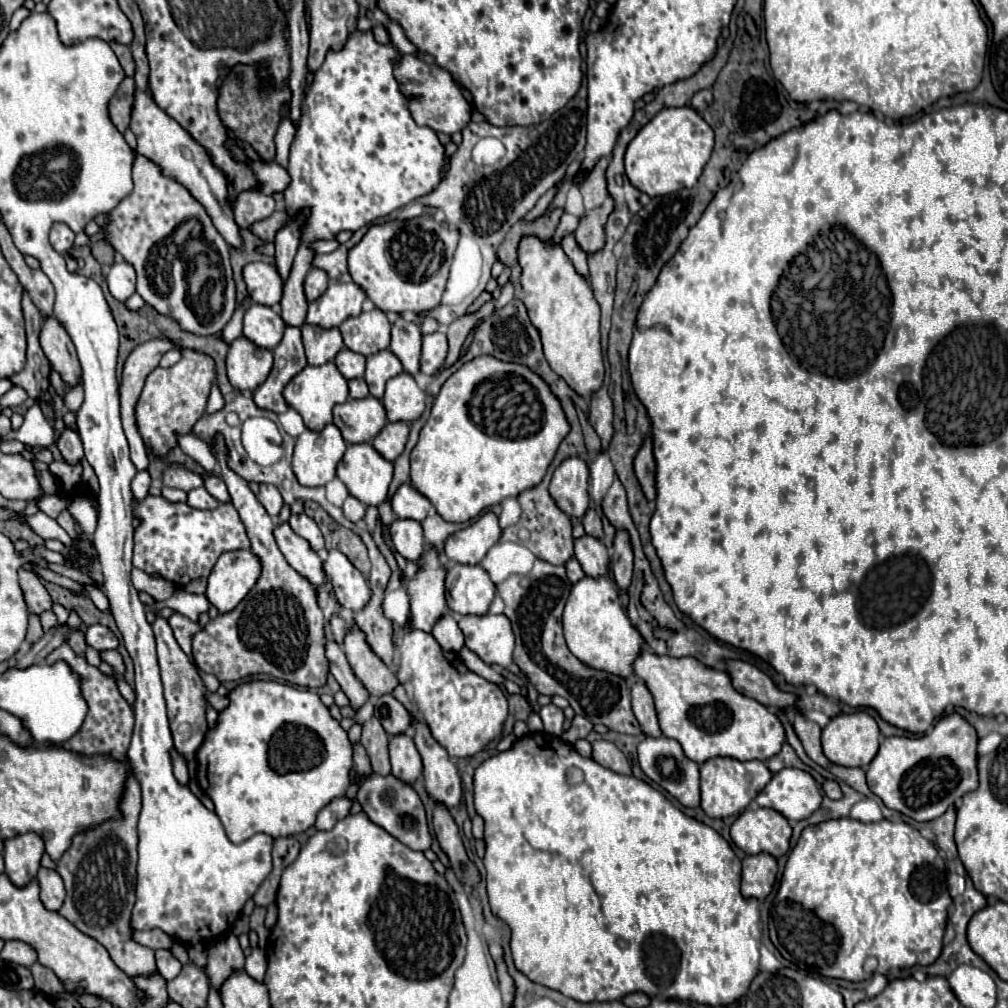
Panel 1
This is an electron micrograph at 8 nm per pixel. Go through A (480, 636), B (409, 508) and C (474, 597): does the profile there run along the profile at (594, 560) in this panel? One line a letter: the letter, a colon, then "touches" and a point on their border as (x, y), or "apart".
A: apart
B: apart
C: apart

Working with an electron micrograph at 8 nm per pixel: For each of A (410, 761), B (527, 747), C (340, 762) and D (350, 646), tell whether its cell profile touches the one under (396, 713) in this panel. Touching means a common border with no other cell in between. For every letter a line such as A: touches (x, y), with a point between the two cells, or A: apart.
A: touches (397, 734)
B: apart
C: apart
D: touches (381, 695)

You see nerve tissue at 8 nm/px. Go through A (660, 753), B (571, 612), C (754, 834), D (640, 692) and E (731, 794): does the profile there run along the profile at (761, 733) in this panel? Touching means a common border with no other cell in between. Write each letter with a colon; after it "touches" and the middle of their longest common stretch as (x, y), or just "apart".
A: touches (682, 749)
B: touches (633, 662)
C: apart
D: touches (653, 702)
E: touches (733, 758)

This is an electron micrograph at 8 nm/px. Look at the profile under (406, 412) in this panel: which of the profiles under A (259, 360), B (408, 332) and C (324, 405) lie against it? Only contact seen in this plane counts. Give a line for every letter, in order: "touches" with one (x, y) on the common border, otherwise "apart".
A: apart
B: touches (410, 374)
C: apart

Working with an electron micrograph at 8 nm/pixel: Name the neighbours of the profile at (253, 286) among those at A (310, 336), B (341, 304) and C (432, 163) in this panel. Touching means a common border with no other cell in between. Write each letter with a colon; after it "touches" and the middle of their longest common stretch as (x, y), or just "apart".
A: apart
B: apart
C: touches (281, 295)

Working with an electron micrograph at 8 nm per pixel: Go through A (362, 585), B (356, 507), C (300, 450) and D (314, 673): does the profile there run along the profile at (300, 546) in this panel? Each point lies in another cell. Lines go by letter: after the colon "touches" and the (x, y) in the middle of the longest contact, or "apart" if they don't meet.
A: touches (323, 572)
B: apart
C: apart
D: touches (294, 568)

